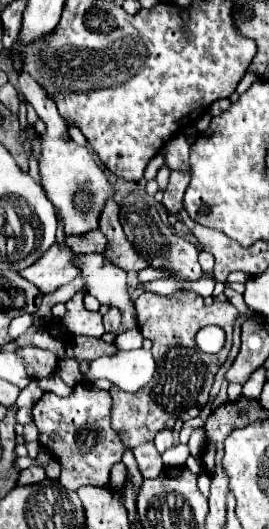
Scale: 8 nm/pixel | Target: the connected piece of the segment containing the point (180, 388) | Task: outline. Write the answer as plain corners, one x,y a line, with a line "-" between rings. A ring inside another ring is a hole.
144,292
136,298
136,312
140,332
154,344
152,354
156,360
156,372
152,380
134,394
126,394
116,386
110,388
110,424
128,448
136,448
136,444
142,442
152,442
156,432
166,428
168,418
196,418
200,414
208,402
214,374
230,354
232,330
238,318
238,310
230,302
214,302
212,306
206,306
202,296
196,292
176,292
172,296
-
206,324
216,324
226,330
226,344
218,354
206,354
196,346
194,336

